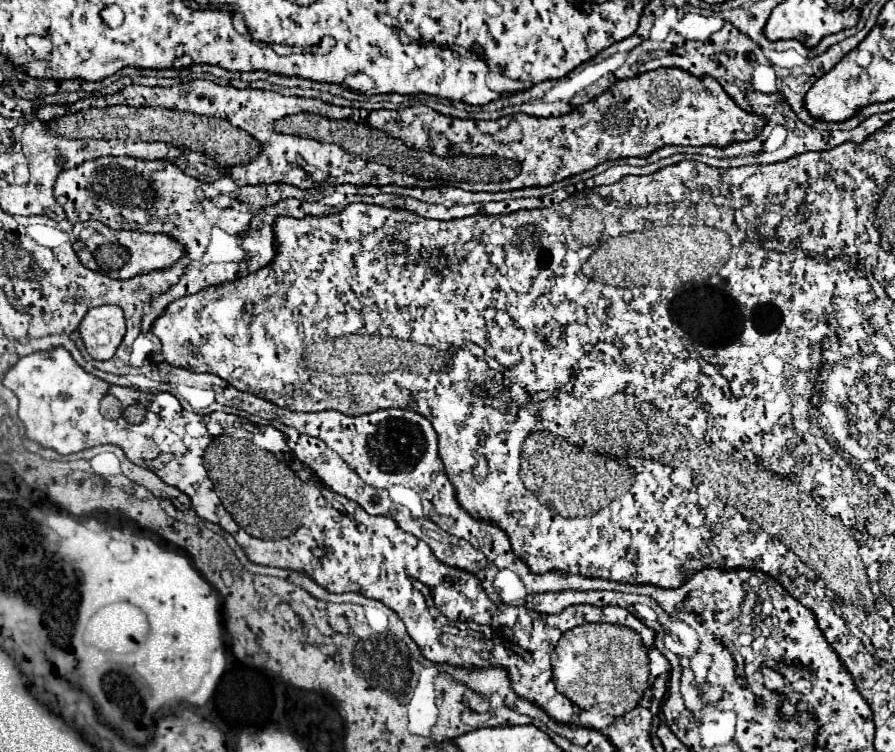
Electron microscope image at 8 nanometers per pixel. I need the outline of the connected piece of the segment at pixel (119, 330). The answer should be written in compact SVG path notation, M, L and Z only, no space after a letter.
M103 305L90 309L78 326L86 352L94 360L110 360L126 334L122 308Z

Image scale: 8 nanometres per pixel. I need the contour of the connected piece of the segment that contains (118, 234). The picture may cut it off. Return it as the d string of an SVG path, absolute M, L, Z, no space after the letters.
M78 222L74 224L74 238L78 238L80 230L82 228L94 228L94 234L88 238L88 242L82 242L82 240L76 240L72 246L74 246L74 252L76 256L80 258L80 262L94 270L94 272L102 272L102 274L108 274L110 278L132 278L136 274L144 274L144 272L152 272L152 270L164 270L164 268L170 268L182 254L184 254L184 248L168 238L166 234L148 234L148 232L126 232L126 230L112 230L100 222Z

